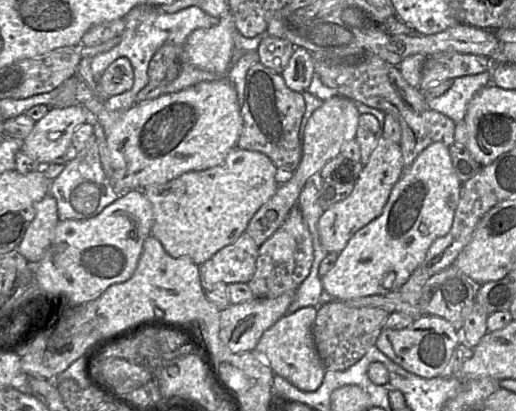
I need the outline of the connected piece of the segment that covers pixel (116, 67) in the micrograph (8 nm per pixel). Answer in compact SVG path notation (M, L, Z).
M126 57L115 60L107 67L97 83L106 98L130 90L134 83L134 71L130 60Z

